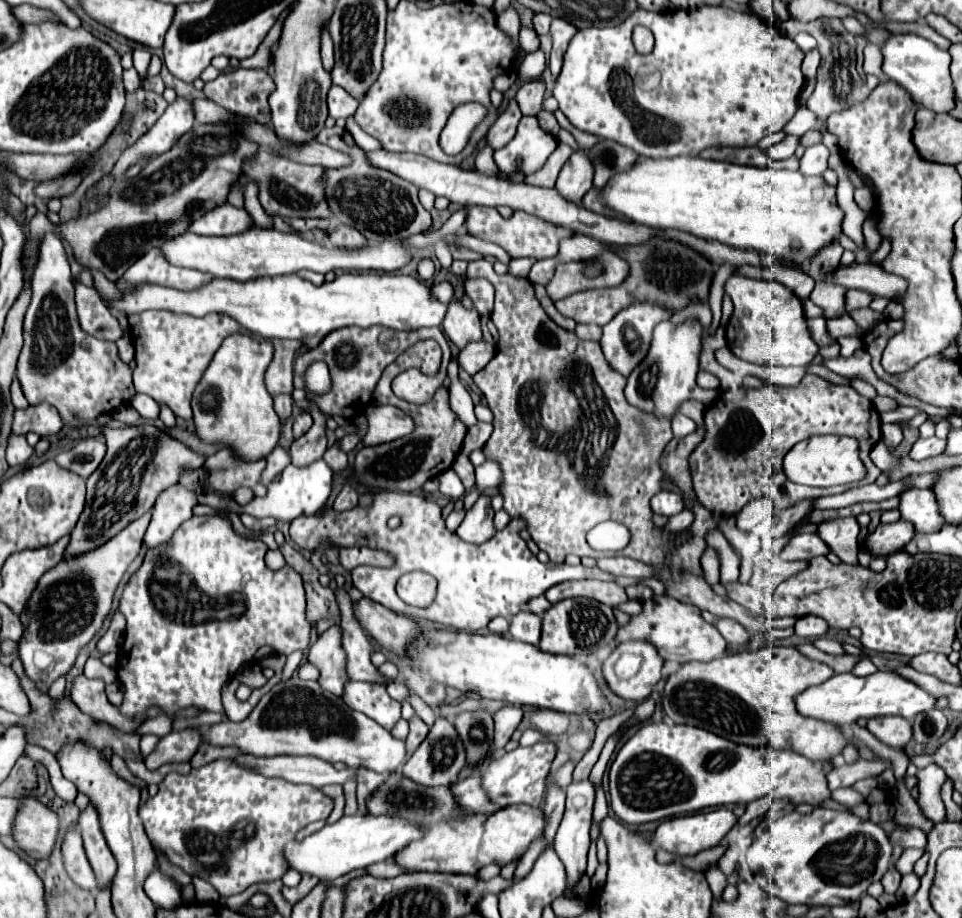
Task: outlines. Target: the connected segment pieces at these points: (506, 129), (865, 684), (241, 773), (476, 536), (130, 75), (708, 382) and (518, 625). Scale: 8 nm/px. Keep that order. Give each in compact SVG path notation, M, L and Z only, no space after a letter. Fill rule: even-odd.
M511 100L499 114L499 118L495 120L495 124L489 128L487 132L487 142L493 146L493 150L505 146L517 132L517 124L521 120L521 110L517 106L515 100Z
M879 670L865 678L859 678L855 674L833 674L823 684L809 686L807 690L795 696L795 708L801 716L831 722L837 726L853 724L859 718L869 720L869 718L893 716L893 714L911 720L921 712L933 710L933 706L935 706L935 698L931 698L913 682L907 682L905 678L899 678L895 672L889 670Z
M225 758L191 770L187 776L169 774L157 796L139 808L139 816L153 846L161 848L175 866L187 874L199 874L227 898L251 884L281 878L287 872L283 846L309 822L327 820L331 810L333 800L319 788L263 778ZM239 820L245 820L245 838L227 838Z
M479 496L479 500L471 506L471 510L467 510L463 524L457 528L457 534L467 542L481 544L497 532L493 516L495 512L491 508L491 496Z
M135 68L123 70L123 86L125 86L125 90L127 90L127 92L141 88L141 80L139 80L139 76L137 76Z
M701 370L701 372L699 372L699 378L697 378L697 386L705 388L705 390L709 390L709 388L717 388L717 386L719 386L719 378L715 378L713 374Z
M529 610L519 612L509 626L509 632L515 640L521 642L529 642L529 644L539 644L539 636L541 636L541 616L531 614Z

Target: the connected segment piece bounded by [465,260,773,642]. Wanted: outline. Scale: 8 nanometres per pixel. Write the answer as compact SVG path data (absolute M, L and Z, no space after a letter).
M485 260L469 262L465 278L467 280L485 278L495 288L495 308L491 312L491 320L499 332L497 350L493 360L481 372L477 372L473 380L477 388L483 392L489 410L493 412L493 434L485 444L485 456L495 458L501 464L503 484L499 492L503 494L505 500L503 510L507 510L511 518L521 516L527 520L527 530L533 536L535 544L543 552L547 552L551 562L555 564L563 564L567 554L577 554L581 558L613 556L615 552L593 550L587 544L585 536L599 522L605 520L621 522L623 526L629 528L631 540L623 550L617 552L619 556L629 556L633 560L643 560L645 564L653 564L661 568L659 572L669 596L681 602L691 602L715 616L731 618L741 626L745 626L751 634L761 634L767 642L771 642L773 626L769 618L749 612L745 606L737 604L727 596L717 596L703 578L691 574L677 576L665 570L665 558L673 552L673 546L679 546L691 538L689 532L683 534L681 538L667 534L657 526L653 526L651 522L653 512L649 508L649 500L659 490L663 490L661 488L663 472L657 460L665 450L663 446L667 446L669 440L673 438L671 420L647 412L635 416L635 412L639 410L631 406L623 394L627 382L625 376L611 368L597 342L583 342L573 332L559 328L539 306L533 292L533 284L529 280L515 278L509 274L499 276L495 274L493 266Z

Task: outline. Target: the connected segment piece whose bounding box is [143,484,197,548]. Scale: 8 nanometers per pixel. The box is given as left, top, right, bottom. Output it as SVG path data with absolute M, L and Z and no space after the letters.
M181 484L165 488L151 508L151 522L143 542L149 548L169 542L171 534L179 528L179 524L193 516L191 510L195 504L197 504L195 492L183 488Z

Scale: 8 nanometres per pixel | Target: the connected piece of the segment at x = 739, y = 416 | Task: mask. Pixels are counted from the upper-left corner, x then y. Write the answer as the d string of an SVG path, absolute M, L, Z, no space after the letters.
M807 374L793 388L767 384L763 388L737 388L737 390L721 392L717 396L717 400L705 412L705 426L707 426L705 440L689 456L689 466L691 466L691 476L693 476L693 490L699 498L699 502L711 512L737 514L749 500L761 498L765 494L773 498L775 508L779 512L779 510L787 508L789 504L793 506L795 502L799 502L803 498L819 498L819 496L845 492L847 486L833 486L833 488L799 486L799 484L793 484L791 480L787 480L787 476L783 474L783 456L797 442L801 442L803 438L809 438L813 434L843 434L843 436L853 436L859 442L859 456L867 468L867 474L861 480L861 484L873 484L877 480L877 476L881 474L881 470L869 458L873 444L877 444L881 440L881 418L879 418L879 412L875 410L873 402L867 400L865 396L857 394L851 386L831 384L815 374Z

